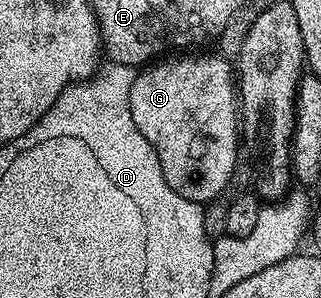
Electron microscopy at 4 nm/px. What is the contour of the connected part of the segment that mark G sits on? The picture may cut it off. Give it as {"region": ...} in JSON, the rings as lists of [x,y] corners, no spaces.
{"region":[[[191,52],[188,58],[167,56],[152,61],[136,73],[133,88],[129,88],[133,124],[137,124],[137,132],[141,132],[157,152],[169,188],[200,204],[211,202],[222,193],[241,158],[241,115],[237,109],[237,78],[232,63],[218,53],[203,53],[207,52]]]}

